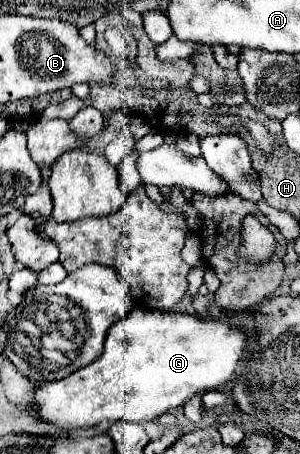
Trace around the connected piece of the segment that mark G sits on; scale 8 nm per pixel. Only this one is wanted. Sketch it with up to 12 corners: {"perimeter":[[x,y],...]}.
{"perimeter":[[134,307],[36,387],[64,431],[154,421],[230,381],[244,331]]}

